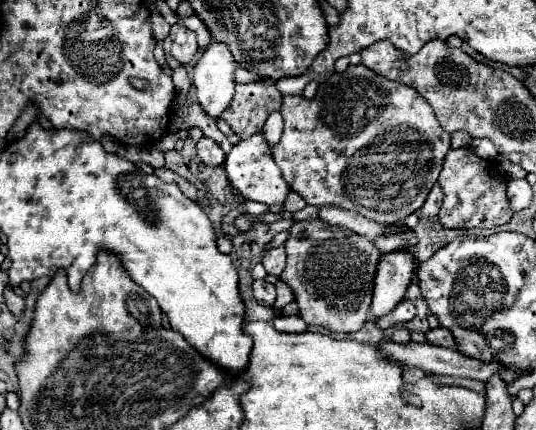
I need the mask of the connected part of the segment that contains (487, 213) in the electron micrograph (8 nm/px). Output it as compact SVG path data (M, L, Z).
M469 147L449 151L439 175L439 185L445 193L439 221L447 229L491 229L507 223L515 213L505 193L505 177Z

